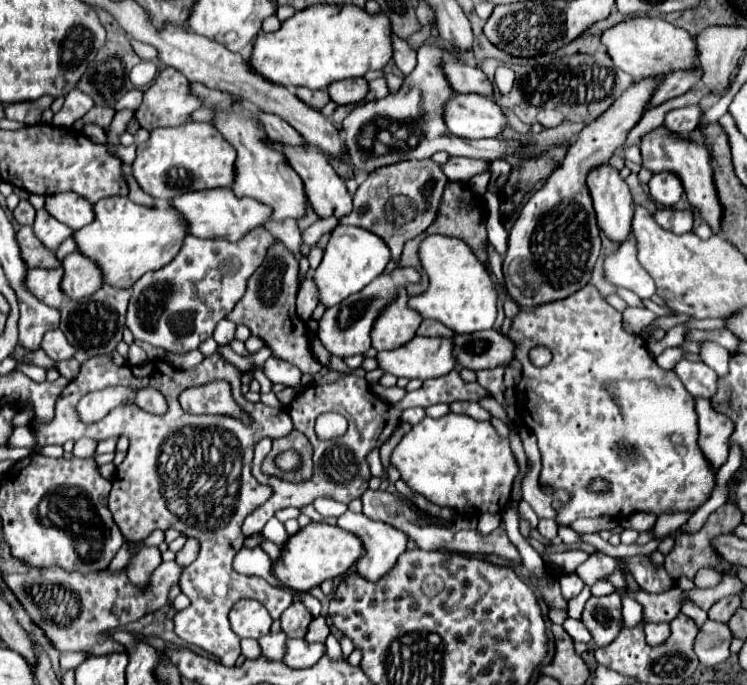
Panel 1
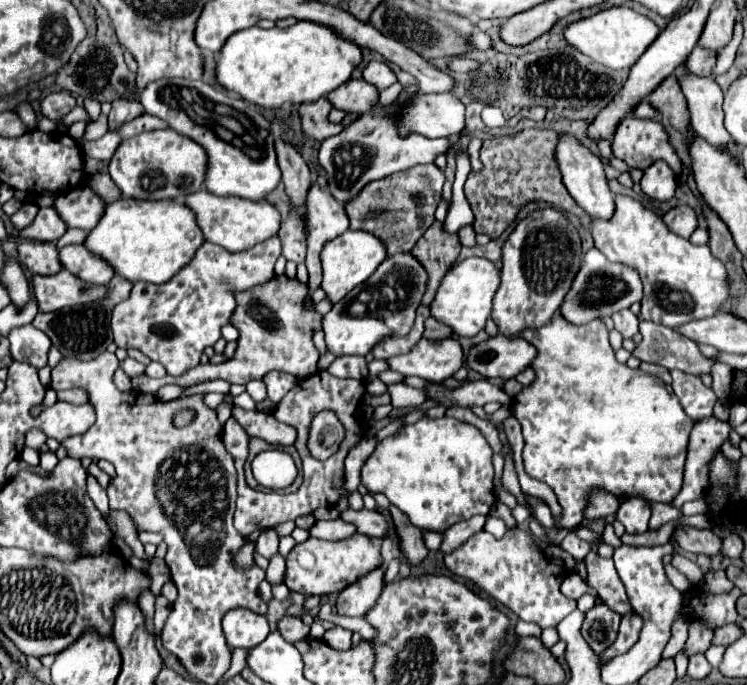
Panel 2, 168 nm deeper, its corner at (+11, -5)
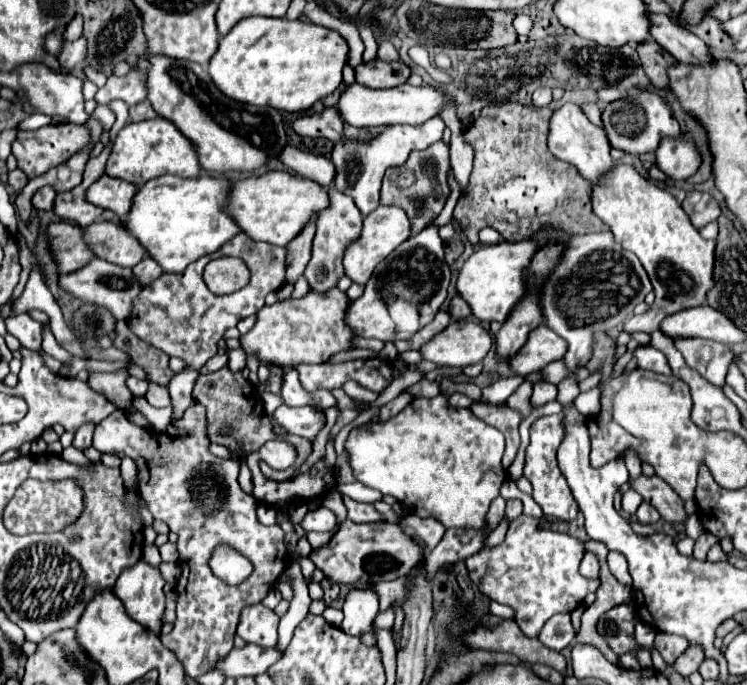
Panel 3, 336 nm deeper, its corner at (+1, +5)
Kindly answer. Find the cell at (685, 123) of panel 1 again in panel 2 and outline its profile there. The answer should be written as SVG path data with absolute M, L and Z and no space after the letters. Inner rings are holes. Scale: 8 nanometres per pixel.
M642 100L642 102L632 110L632 114L634 114L636 118L656 118L656 116L658 116L658 112L656 112L646 100Z

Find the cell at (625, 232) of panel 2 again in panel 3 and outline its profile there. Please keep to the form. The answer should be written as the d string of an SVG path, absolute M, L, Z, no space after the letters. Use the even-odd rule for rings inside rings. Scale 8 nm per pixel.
M616 164L614 172L606 174L606 178L594 186L592 208L594 214L608 224L614 240L640 258L654 286L654 304L644 314L632 316L624 324L624 330L642 330L650 334L660 328L666 316L706 302L706 294L714 286L712 272L716 240L706 240L698 234L698 230L690 224L688 214L670 192L640 176L632 166Z

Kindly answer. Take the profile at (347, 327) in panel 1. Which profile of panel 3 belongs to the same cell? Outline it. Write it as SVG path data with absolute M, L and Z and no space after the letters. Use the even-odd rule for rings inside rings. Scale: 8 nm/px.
M428 226L416 236L404 240L382 264L376 266L374 274L364 286L364 294L350 302L346 310L346 326L352 334L362 338L378 338L384 342L408 340L414 332L432 322L434 314L446 298L450 284L450 266L444 260L444 248L440 244L438 226Z

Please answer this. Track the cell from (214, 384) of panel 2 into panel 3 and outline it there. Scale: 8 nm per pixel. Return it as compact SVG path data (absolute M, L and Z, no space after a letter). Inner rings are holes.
M236 348L236 350L230 350L230 362L228 362L228 368L230 372L240 372L244 366L246 366L246 354L242 348Z

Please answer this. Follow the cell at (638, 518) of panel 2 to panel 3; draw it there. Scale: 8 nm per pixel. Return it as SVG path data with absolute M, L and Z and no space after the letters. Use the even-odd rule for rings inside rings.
M640 504L638 510L636 510L636 518L638 518L640 524L654 524L654 522L660 520L660 514L658 514L658 510L654 506Z

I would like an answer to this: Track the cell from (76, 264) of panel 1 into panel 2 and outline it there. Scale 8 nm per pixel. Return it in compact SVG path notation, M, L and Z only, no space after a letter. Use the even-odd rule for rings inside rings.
M82 244L60 248L60 262L66 270L92 284L108 284L114 278L112 266L106 260L100 260L100 256L92 256Z

